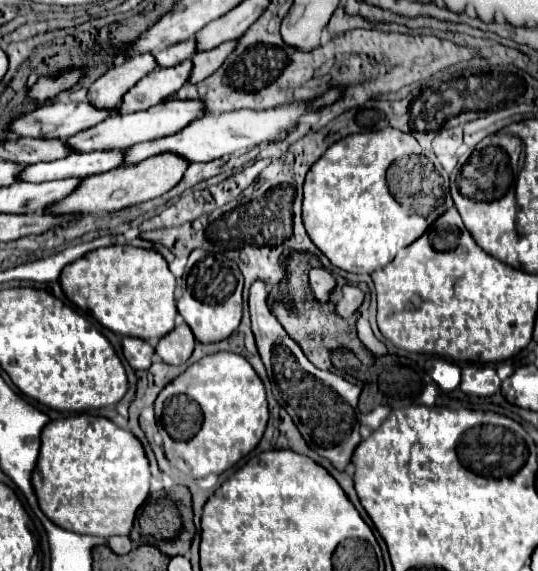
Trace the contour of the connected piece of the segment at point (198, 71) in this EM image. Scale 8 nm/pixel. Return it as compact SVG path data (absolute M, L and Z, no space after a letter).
M229 40L227 44L219 44L219 48L195 54L191 58L193 60L193 74L191 74L189 82L197 84L197 82L205 80L207 76L211 76L227 60L227 56L235 50L235 44L237 44L237 40Z

